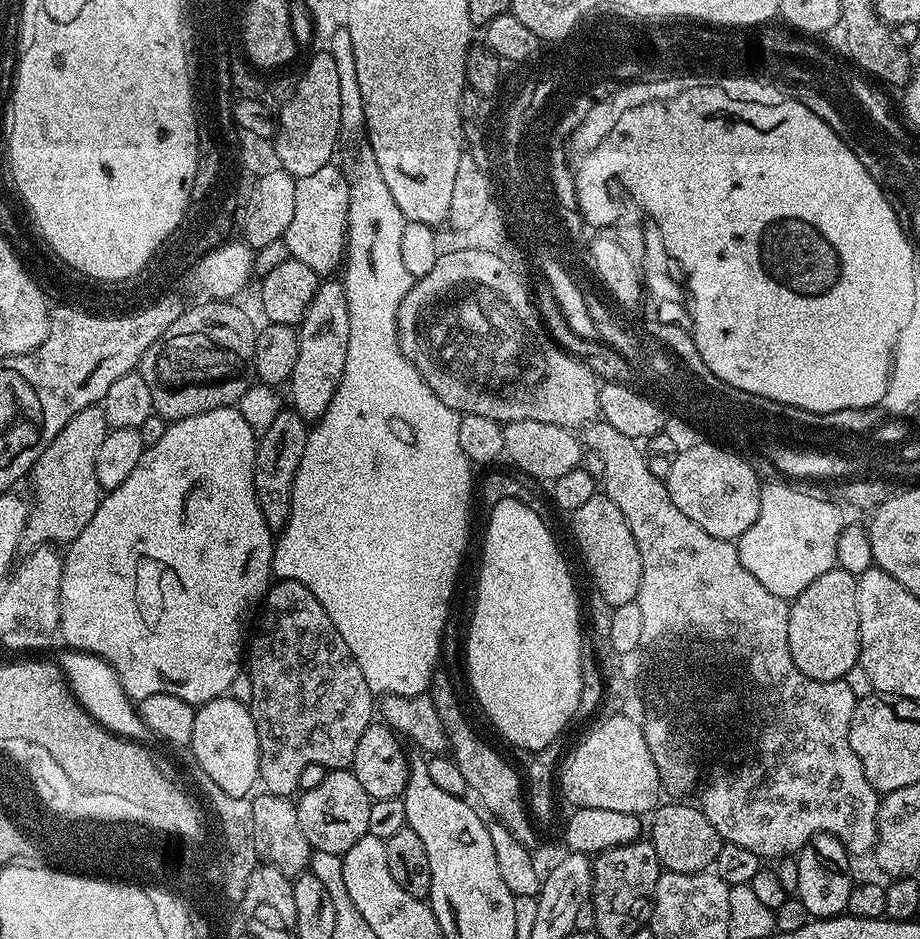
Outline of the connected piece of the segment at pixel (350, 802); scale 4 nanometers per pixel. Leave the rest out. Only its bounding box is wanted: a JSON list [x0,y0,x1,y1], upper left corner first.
[296,770,372,857]

